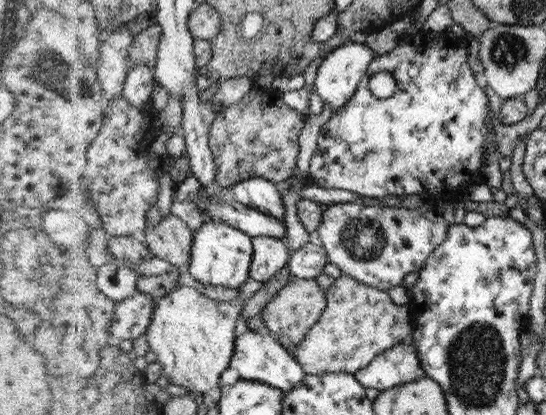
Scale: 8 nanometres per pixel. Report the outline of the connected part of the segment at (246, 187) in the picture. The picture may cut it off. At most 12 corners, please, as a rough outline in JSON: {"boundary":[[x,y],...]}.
{"boundary":[[266,177],[247,179],[231,194],[284,219],[285,195]]}

